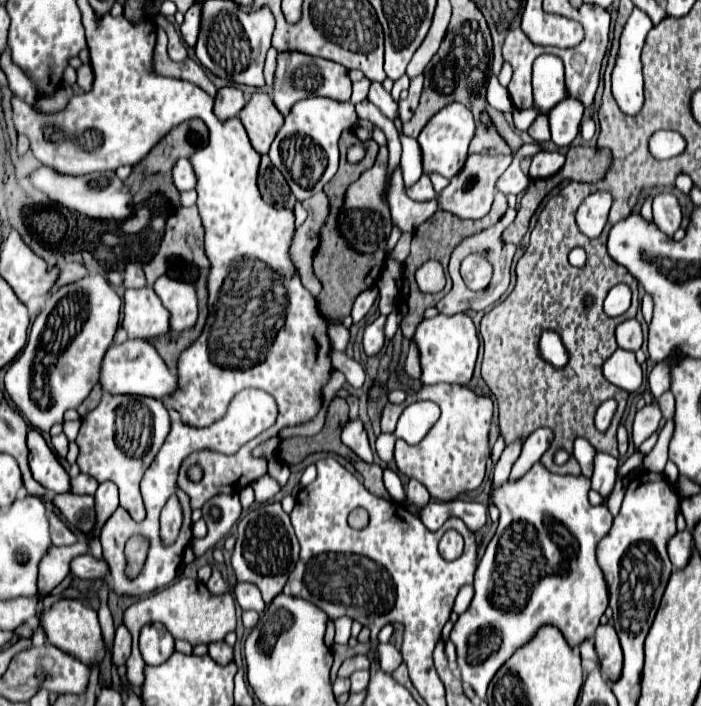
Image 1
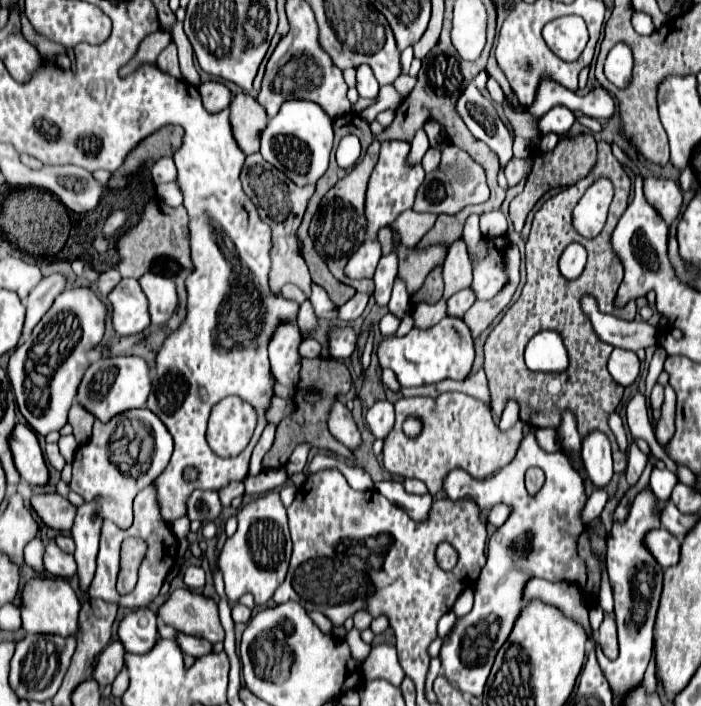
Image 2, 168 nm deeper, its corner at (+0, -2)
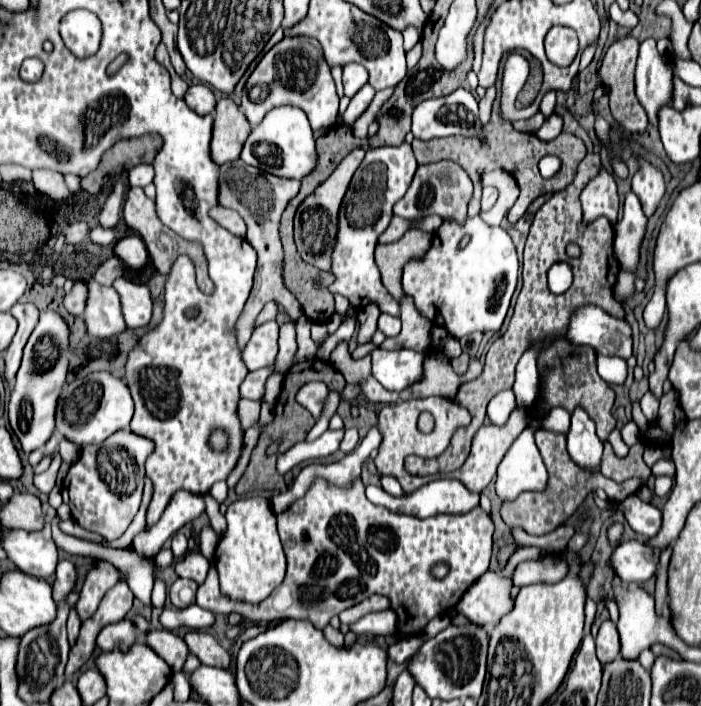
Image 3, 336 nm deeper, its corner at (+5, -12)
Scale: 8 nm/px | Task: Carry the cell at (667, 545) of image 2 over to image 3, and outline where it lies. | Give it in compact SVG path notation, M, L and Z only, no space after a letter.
M630 540L612 552L610 566L624 584L644 584L654 576L658 556L660 552L652 552L642 540Z

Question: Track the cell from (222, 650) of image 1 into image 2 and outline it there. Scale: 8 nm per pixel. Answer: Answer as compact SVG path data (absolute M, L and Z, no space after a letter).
M179 634L177 642L179 642L179 648L181 648L185 654L191 654L191 656L195 656L195 658L213 652L213 644L207 642L207 640L203 640L203 638L193 638L193 636L183 636L183 634Z

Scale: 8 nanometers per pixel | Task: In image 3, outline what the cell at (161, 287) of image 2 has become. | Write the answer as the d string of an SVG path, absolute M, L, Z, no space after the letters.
M116 278L112 288L120 294L122 316L128 328L142 328L152 316L152 298L146 286L134 284L126 278Z

